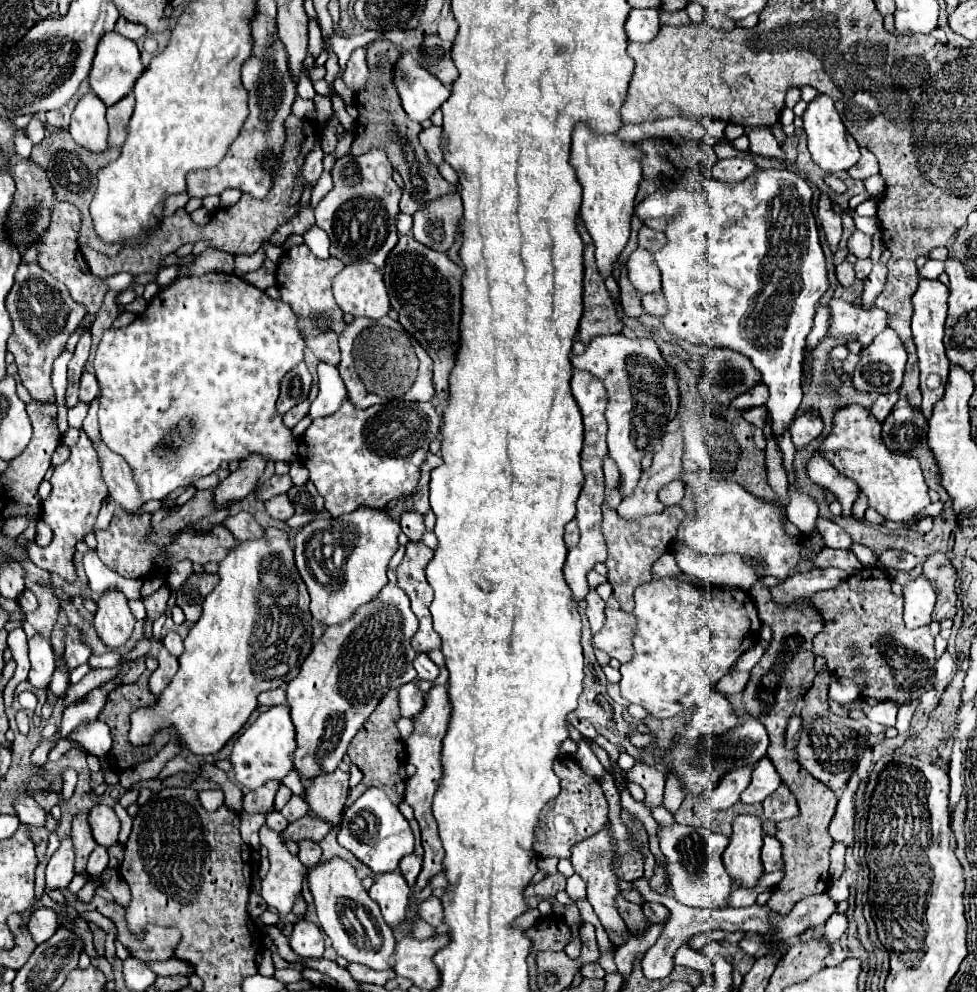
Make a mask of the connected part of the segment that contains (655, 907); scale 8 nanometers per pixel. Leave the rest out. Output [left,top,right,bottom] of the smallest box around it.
[642,902,670,924]

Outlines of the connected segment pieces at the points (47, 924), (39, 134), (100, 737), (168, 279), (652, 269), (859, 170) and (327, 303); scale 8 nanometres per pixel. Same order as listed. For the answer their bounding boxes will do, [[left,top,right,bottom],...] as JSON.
[[28,908,58,944],[28,116,46,144],[66,720,112,768],[155,265,178,288],[628,248,662,294],[848,148,880,180],[276,244,346,364]]

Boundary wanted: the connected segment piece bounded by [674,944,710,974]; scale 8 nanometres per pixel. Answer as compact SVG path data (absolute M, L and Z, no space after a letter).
M684 944L684 946L678 948L678 952L674 956L674 962L682 964L682 966L688 966L688 968L696 968L700 974L704 974L704 972L710 970L710 960L702 952L690 950L688 944Z

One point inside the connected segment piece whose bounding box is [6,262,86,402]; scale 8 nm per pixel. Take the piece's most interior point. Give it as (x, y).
(43, 314)

